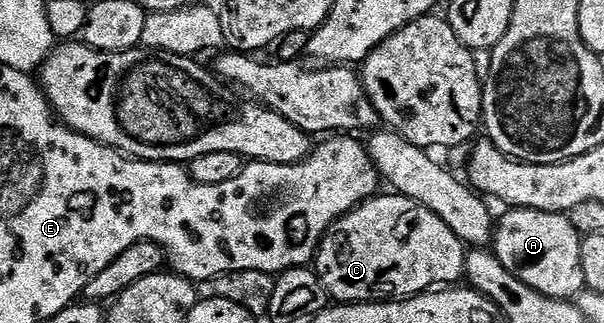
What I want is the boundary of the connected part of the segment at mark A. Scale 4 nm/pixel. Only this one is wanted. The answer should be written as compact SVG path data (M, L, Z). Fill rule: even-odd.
M511 208L493 226L493 252L517 280L546 298L575 300L584 292L581 272L581 235L567 214Z

